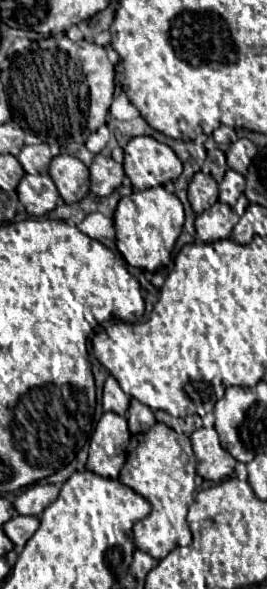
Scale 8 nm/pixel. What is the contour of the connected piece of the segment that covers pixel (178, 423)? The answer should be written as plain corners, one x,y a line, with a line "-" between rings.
157,411
157,413
155,413
155,417
157,417
157,421
161,421
161,423
165,423
165,425
169,425
169,427
178,434
189,435
203,426
202,418
198,415
178,418
173,417
173,415
169,415
169,413
165,413
165,411

